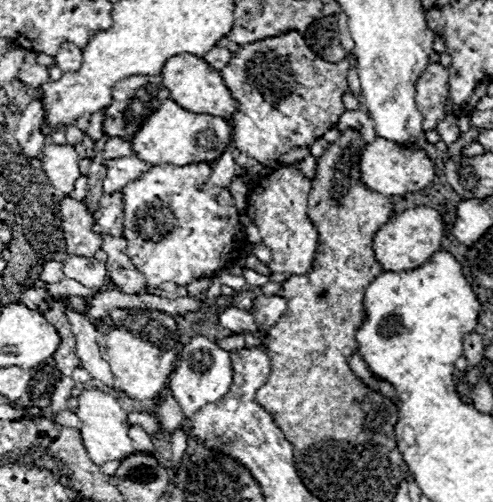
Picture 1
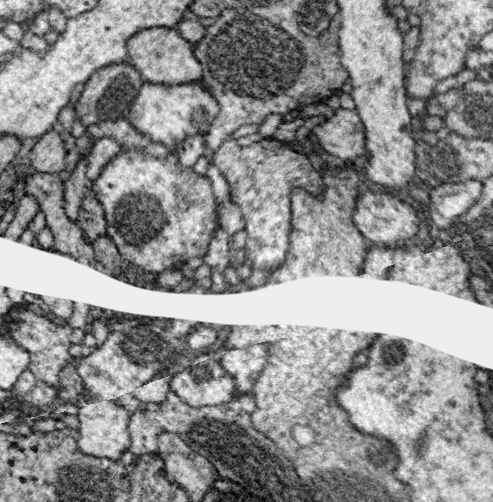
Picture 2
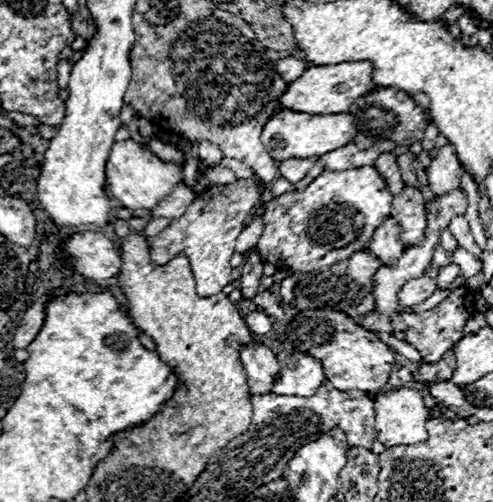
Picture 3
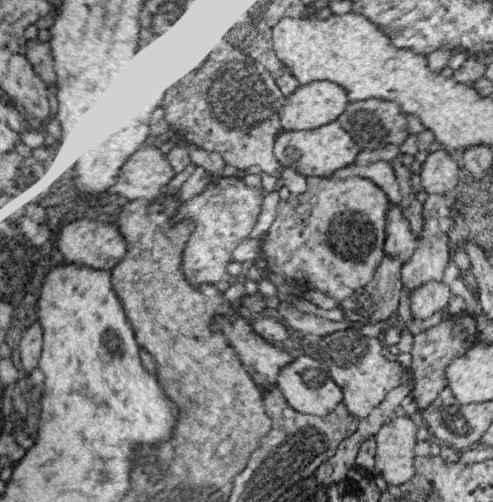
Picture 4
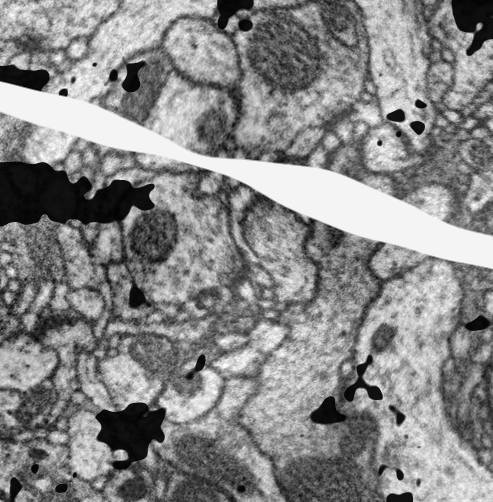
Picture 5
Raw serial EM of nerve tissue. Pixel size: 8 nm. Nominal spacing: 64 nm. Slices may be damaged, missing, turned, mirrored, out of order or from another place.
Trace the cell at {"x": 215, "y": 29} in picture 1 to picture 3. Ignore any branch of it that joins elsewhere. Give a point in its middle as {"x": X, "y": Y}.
{"x": 488, "y": 120}

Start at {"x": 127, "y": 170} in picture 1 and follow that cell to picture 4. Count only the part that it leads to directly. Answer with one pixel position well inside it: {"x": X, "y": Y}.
{"x": 383, "y": 175}

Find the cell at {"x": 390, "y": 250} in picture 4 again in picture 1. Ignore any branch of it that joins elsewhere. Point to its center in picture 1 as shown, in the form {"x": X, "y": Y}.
{"x": 109, "y": 217}

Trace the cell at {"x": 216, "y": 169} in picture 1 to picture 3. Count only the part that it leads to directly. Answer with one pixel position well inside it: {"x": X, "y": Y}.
{"x": 295, "y": 171}

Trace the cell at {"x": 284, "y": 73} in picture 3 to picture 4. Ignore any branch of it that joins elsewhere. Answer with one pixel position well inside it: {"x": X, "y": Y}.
{"x": 286, "y": 85}

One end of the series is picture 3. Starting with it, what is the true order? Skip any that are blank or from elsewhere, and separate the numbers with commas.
3, 2, 4, 5, 1

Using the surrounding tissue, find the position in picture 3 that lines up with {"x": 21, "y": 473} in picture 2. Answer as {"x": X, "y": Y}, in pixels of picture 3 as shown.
{"x": 478, "y": 463}

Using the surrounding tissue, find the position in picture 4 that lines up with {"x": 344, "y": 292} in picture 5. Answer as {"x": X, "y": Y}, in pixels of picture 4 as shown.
{"x": 149, "y": 274}

